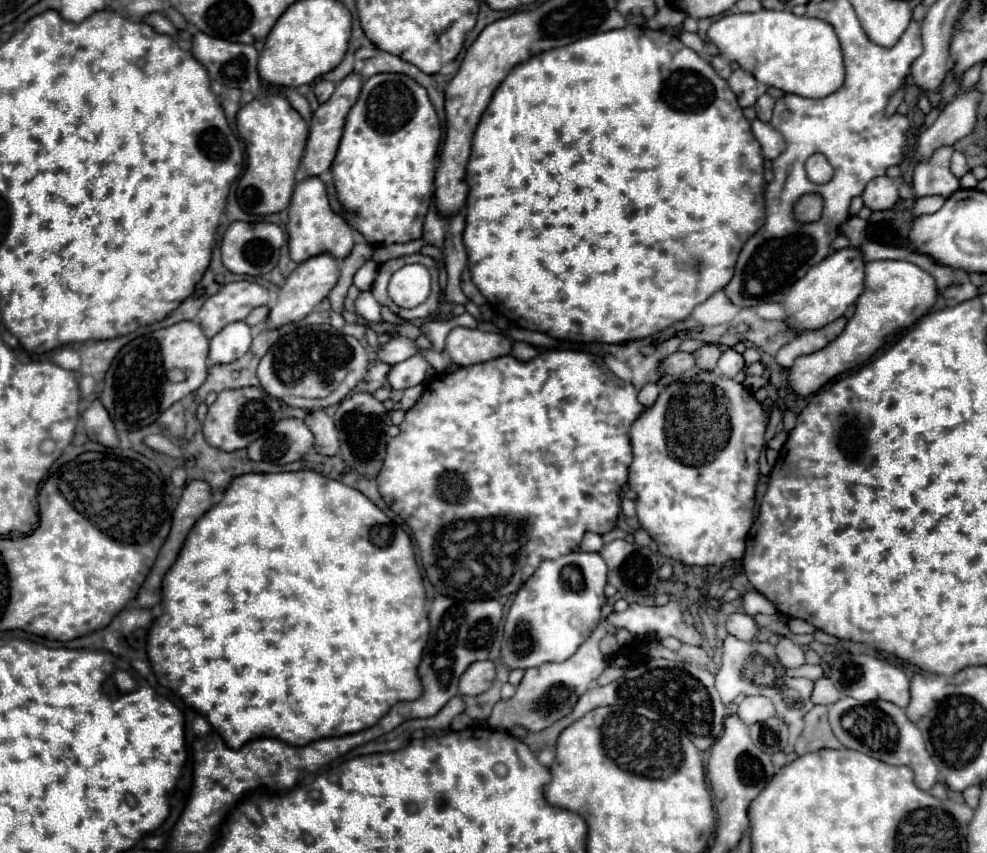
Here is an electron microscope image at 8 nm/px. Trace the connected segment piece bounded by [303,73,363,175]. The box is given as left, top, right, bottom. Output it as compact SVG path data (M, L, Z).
M349 73L337 87L335 93L331 95L331 99L323 105L319 105L319 109L313 113L313 121L311 121L311 133L309 133L309 141L307 141L307 151L303 157L303 167L307 169L307 175L321 175L323 171L327 171L335 159L339 141L341 141L341 133L343 133L343 125L345 125L345 117L351 109L351 105L355 105L359 93L361 93L363 81L359 77L359 73Z

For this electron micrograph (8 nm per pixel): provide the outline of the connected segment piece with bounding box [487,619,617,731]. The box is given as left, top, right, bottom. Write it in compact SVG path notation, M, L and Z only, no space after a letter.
M603 619L597 629L591 633L591 637L563 663L543 663L535 669L525 669L525 675L521 683L517 685L517 691L511 699L499 699L493 705L491 717L487 719L489 727L495 731L509 731L513 727L523 727L527 731L543 731L555 721L567 717L571 709L575 707L575 701L593 685L593 681L603 673L607 659L599 651L599 641L607 633L617 633L617 627L613 627L607 619Z

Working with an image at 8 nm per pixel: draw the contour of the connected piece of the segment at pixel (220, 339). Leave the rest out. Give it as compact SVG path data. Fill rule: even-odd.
M235 321L223 327L209 343L209 361L215 365L231 363L251 347L251 327L245 321Z

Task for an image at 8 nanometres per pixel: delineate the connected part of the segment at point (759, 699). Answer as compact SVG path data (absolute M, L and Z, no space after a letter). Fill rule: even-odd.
M751 695L751 697L745 697L741 703L739 703L739 709L737 709L737 715L753 725L757 721L767 721L769 717L775 715L775 707L771 703L771 699L763 697L763 695Z

